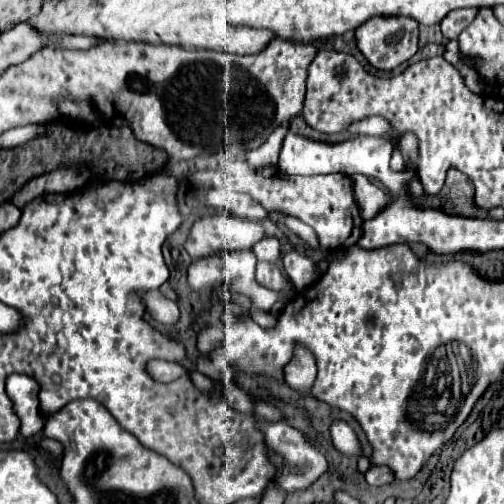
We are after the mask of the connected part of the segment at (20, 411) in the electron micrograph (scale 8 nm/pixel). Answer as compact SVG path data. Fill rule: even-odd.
M12 374L6 378L6 394L12 400L12 410L20 420L18 434L28 438L42 430L44 416L40 414L38 404L38 392L40 386L34 378L24 374Z

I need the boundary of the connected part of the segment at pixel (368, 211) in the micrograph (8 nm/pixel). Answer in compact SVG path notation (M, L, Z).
M364 174L350 176L354 182L354 198L360 208L360 216L364 220L374 218L388 202L388 196L382 188L378 188L374 182L370 182Z

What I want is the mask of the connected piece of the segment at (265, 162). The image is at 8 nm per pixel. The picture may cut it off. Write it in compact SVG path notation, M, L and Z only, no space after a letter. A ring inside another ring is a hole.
M284 122L284 126L276 128L274 134L268 138L266 144L262 144L258 150L252 150L246 154L246 162L248 164L258 164L258 168L262 166L274 166L278 162L278 154L280 154L280 146L284 140L284 134L288 132L288 122Z

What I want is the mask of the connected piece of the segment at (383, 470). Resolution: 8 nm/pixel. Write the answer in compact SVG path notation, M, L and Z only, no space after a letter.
M370 466L370 470L366 472L366 482L370 486L384 486L384 484L390 484L392 480L394 480L394 474L386 466Z

